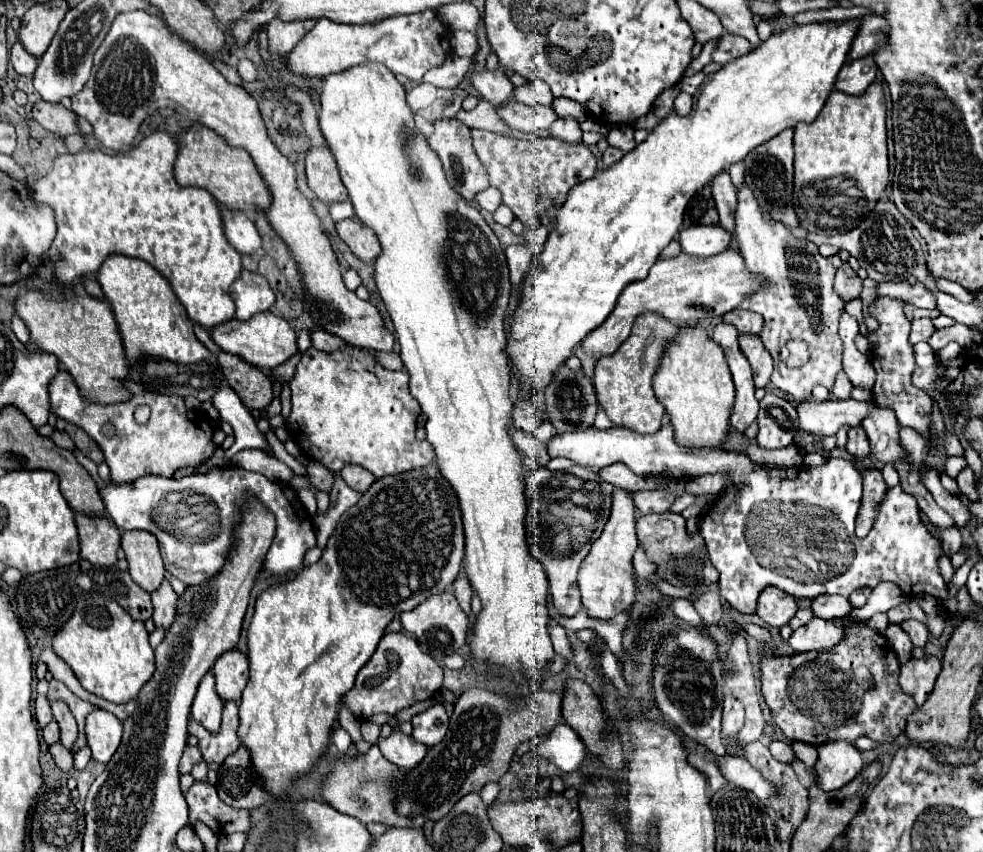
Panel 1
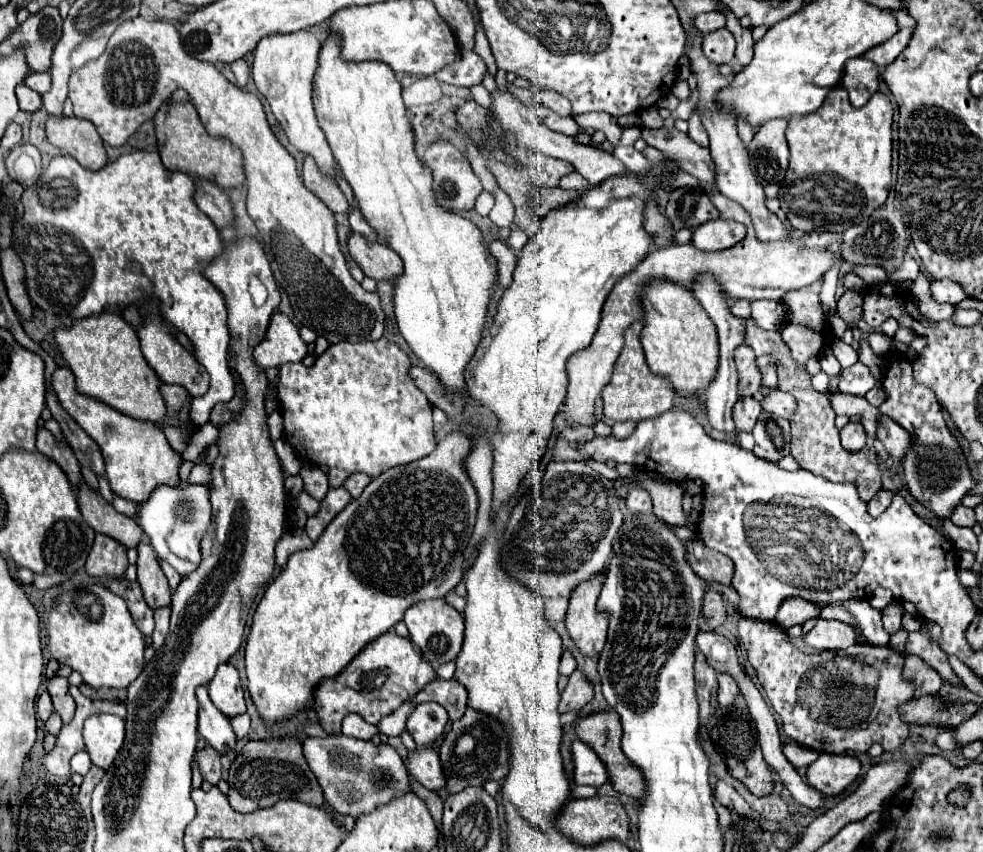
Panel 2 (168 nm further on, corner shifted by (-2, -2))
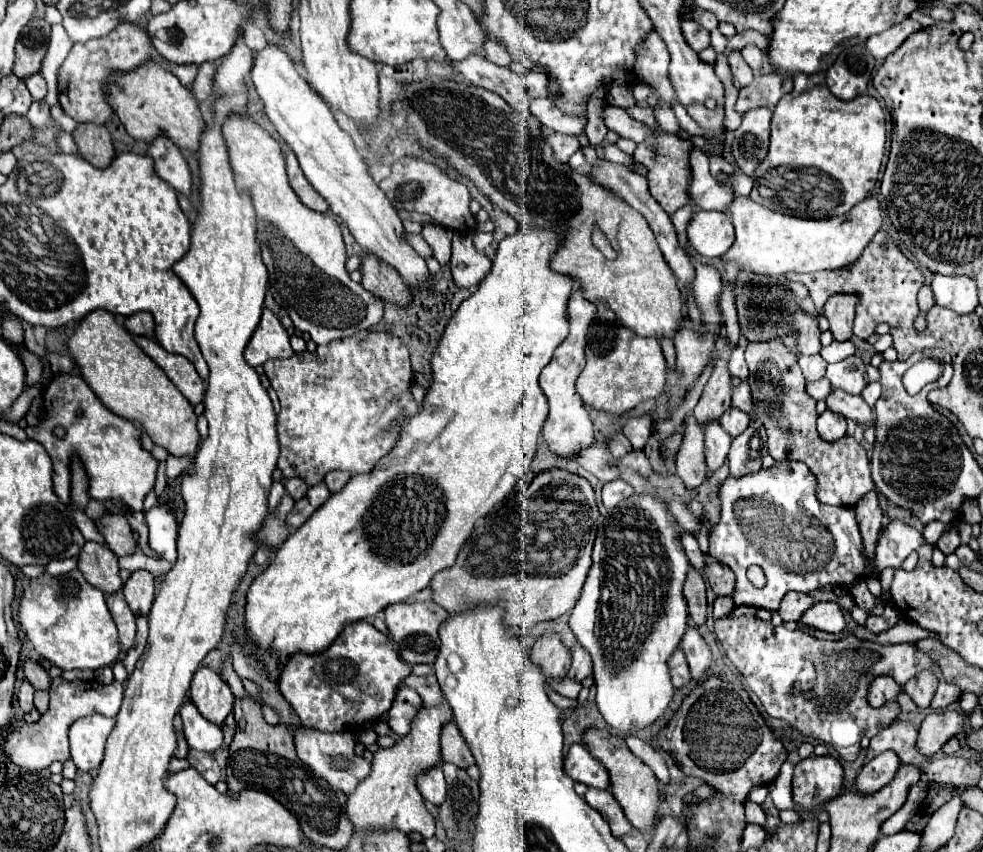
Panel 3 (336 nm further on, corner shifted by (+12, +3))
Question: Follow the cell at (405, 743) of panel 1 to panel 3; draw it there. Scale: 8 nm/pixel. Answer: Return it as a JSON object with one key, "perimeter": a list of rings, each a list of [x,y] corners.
{"perimeter":[[[434,766],[430,770],[426,770],[426,774],[418,774],[418,790],[424,796],[424,800],[440,806],[446,798],[446,780],[442,774],[440,766]]]}

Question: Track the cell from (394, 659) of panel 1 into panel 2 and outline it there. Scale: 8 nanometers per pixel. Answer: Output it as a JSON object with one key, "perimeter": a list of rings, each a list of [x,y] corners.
{"perimeter":[[[388,631],[380,635],[380,639],[374,639],[374,643],[368,643],[368,647],[360,651],[358,659],[352,659],[344,673],[336,675],[336,679],[324,679],[324,683],[320,683],[316,689],[312,705],[320,727],[328,735],[340,735],[340,723],[346,713],[354,711],[368,723],[376,725],[382,717],[396,711],[404,701],[414,699],[416,693],[434,679],[434,669],[420,657],[412,641],[398,637],[394,631]]]}

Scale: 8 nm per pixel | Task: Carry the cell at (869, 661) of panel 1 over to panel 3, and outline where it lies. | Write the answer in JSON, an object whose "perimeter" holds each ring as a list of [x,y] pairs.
{"perimeter":[[[738,606],[738,608],[734,608],[732,614],[714,620],[714,632],[716,632],[724,652],[728,654],[730,662],[738,668],[738,672],[744,676],[748,688],[760,698],[764,710],[772,718],[786,720],[792,728],[800,730],[802,736],[810,736],[810,738],[816,738],[816,740],[822,740],[822,742],[834,746],[836,752],[844,760],[854,760],[858,756],[860,738],[864,738],[864,736],[874,738],[880,730],[888,728],[900,714],[898,712],[900,708],[896,702],[888,702],[882,708],[872,708],[868,704],[868,700],[866,700],[868,688],[878,678],[878,674],[888,674],[898,684],[906,684],[908,678],[914,674],[920,674],[924,670],[934,672],[938,678],[938,690],[930,702],[932,710],[948,708],[962,694],[958,688],[942,682],[942,672],[940,672],[938,664],[932,658],[926,658],[926,654],[918,652],[914,644],[882,646],[876,642],[858,640],[856,636],[844,636],[840,640],[816,640],[798,630],[790,632],[784,626],[776,628],[776,626],[772,626],[770,618],[772,618],[772,612],[768,612],[768,610],[758,610],[754,606]]]}

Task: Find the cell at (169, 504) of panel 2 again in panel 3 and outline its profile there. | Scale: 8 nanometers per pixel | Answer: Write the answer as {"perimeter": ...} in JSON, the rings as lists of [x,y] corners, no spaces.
{"perimeter":[[[156,504],[154,508],[144,512],[146,526],[148,526],[148,548],[160,556],[162,560],[176,562],[176,536],[178,536],[178,522],[174,508],[166,504]]]}

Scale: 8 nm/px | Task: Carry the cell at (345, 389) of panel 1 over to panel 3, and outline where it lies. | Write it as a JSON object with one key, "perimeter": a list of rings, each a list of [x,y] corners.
{"perimeter":[[[364,330],[326,346],[318,346],[316,352],[294,354],[286,360],[268,360],[264,370],[282,404],[276,426],[282,448],[278,468],[284,472],[284,478],[300,476],[308,486],[320,484],[324,474],[332,470],[346,470],[350,474],[370,472],[374,464],[398,442],[398,436],[392,432],[392,424],[402,416],[416,416],[420,410],[410,394],[412,368],[408,348],[400,338],[388,332]]]}

